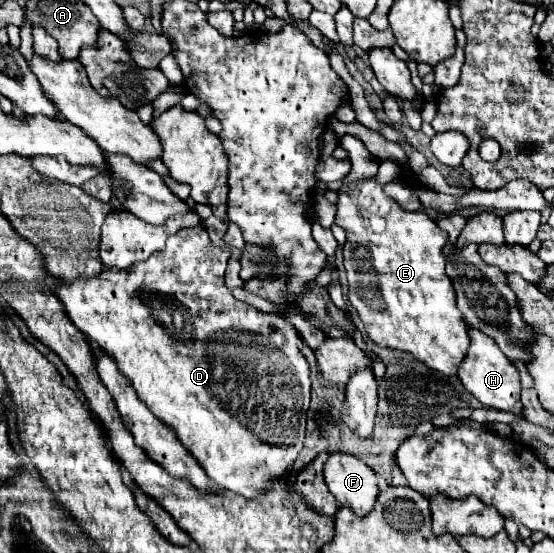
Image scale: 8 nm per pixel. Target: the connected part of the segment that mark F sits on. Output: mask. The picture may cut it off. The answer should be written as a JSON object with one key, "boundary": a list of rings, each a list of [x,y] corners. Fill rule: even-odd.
{"boundary":[[[331,452],[323,466],[325,482],[339,504],[349,504],[357,516],[365,516],[379,492],[375,472],[349,452]]]}

